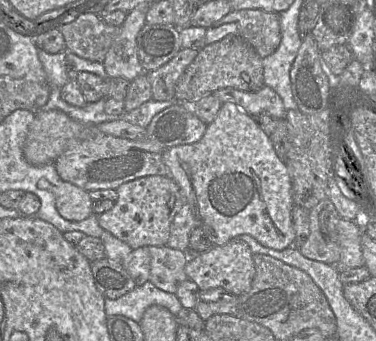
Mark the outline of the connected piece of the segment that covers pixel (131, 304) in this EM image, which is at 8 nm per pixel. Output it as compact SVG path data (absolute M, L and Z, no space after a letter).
M149 280L146 281L143 285L135 287L133 290L127 292L126 294L117 299L105 298L104 302L105 302L105 313L107 316L123 315L134 320L139 324L142 320L145 310L151 305L155 304L161 305L167 308L175 316L179 313L179 311L183 307L176 294L168 293L166 291L159 289Z

